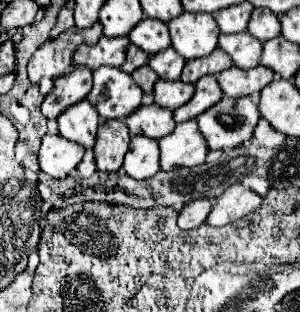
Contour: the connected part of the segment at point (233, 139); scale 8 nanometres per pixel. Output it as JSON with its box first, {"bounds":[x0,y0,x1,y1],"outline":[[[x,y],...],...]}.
{"bounds":[198,96,260,150],"outline":[[[224,96],[220,104],[202,112],[198,118],[202,136],[210,150],[224,150],[240,146],[248,140],[260,120],[260,110],[250,96],[228,98]]]}

